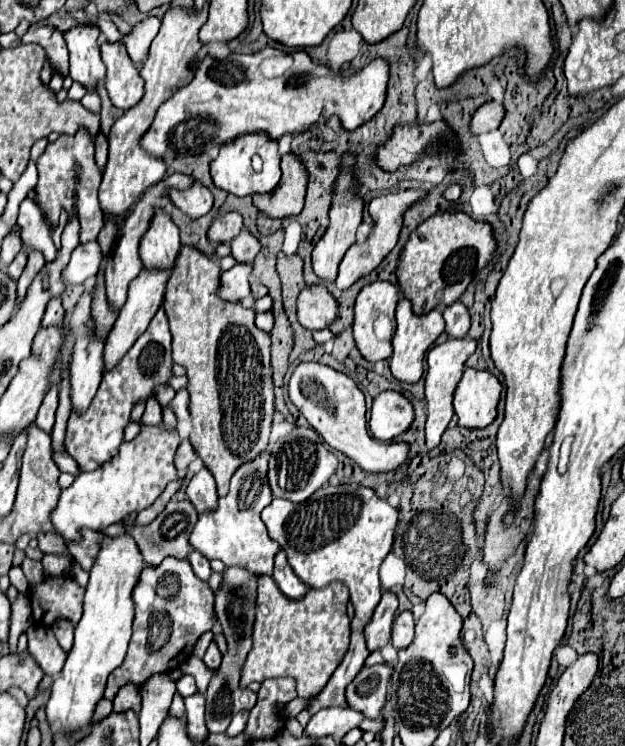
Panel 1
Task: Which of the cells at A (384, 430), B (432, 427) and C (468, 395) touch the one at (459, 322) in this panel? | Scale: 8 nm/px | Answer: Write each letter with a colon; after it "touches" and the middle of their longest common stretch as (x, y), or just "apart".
A: apart
B: touches (457, 337)
C: apart

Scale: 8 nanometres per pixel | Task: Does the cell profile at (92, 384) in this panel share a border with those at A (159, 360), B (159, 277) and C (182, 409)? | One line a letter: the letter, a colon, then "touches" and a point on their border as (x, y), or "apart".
A: touches (92, 398)
B: touches (102, 355)
C: apart

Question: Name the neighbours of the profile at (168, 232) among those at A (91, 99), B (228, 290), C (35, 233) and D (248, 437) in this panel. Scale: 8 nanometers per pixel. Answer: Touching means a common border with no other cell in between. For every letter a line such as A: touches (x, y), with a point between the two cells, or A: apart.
A: apart
B: apart
C: apart
D: touches (176, 258)

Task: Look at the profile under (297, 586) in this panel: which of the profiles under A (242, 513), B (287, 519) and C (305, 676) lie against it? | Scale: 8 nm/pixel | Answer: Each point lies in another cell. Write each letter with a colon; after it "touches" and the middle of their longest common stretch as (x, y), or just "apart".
A: touches (273, 561)
B: touches (292, 568)
C: touches (284, 593)

